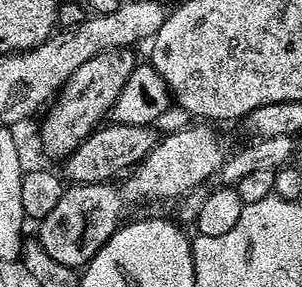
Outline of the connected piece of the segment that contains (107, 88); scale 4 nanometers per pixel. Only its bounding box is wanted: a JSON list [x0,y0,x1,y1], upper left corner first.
[42,47,136,158]

